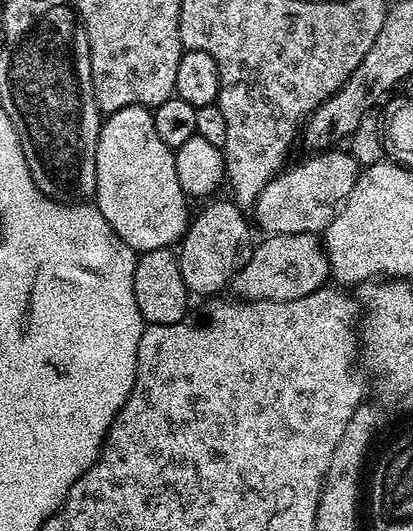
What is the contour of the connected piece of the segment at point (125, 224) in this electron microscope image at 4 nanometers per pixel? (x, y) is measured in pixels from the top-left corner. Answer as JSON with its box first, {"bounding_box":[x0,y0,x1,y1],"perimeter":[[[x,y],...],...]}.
{"bounding_box":[92,107,192,253],"perimeter":[[[125,107],[109,112],[102,120],[96,145],[96,189],[92,199],[104,221],[108,221],[110,230],[120,236],[135,253],[173,248],[181,244],[186,228],[192,222],[192,211],[186,208],[188,196],[182,192],[180,177],[176,177],[174,153],[175,148],[160,141],[151,108]]]}

